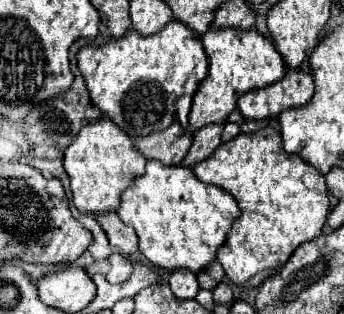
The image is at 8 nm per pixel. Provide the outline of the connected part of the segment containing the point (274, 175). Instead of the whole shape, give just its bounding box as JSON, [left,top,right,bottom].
[192,127,328,287]

